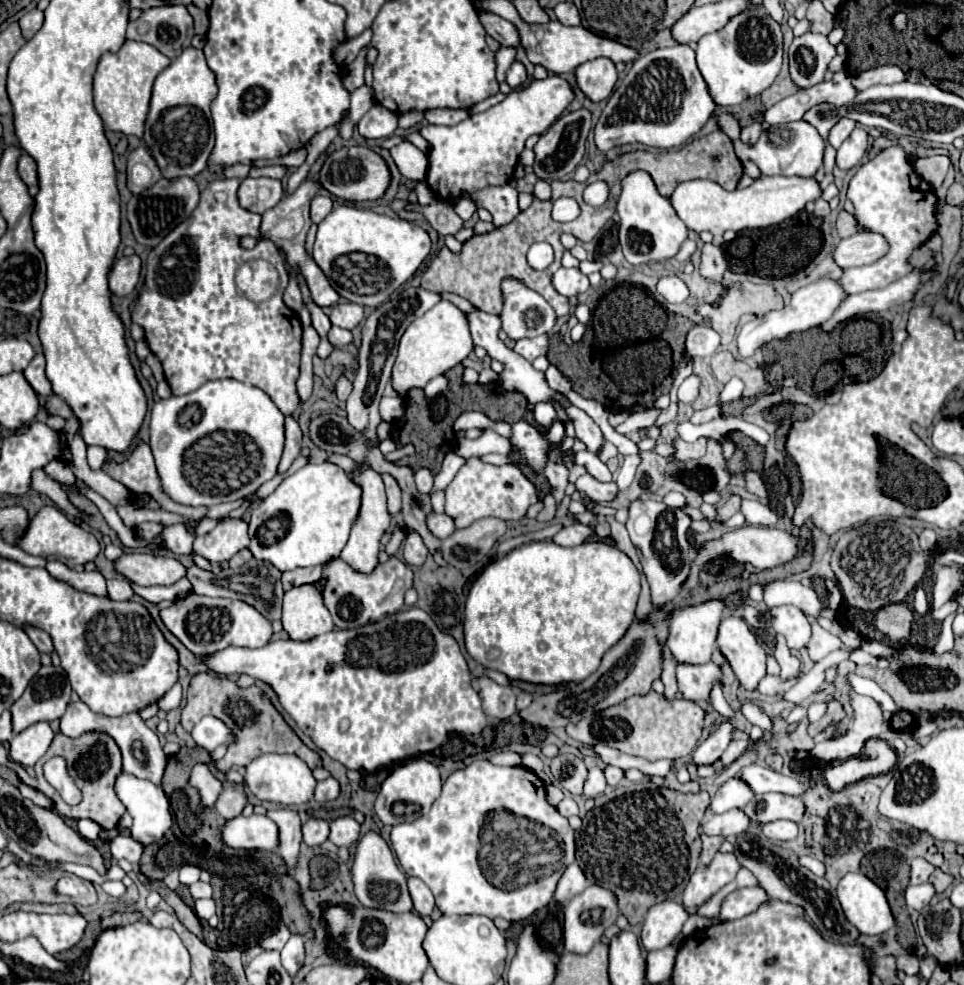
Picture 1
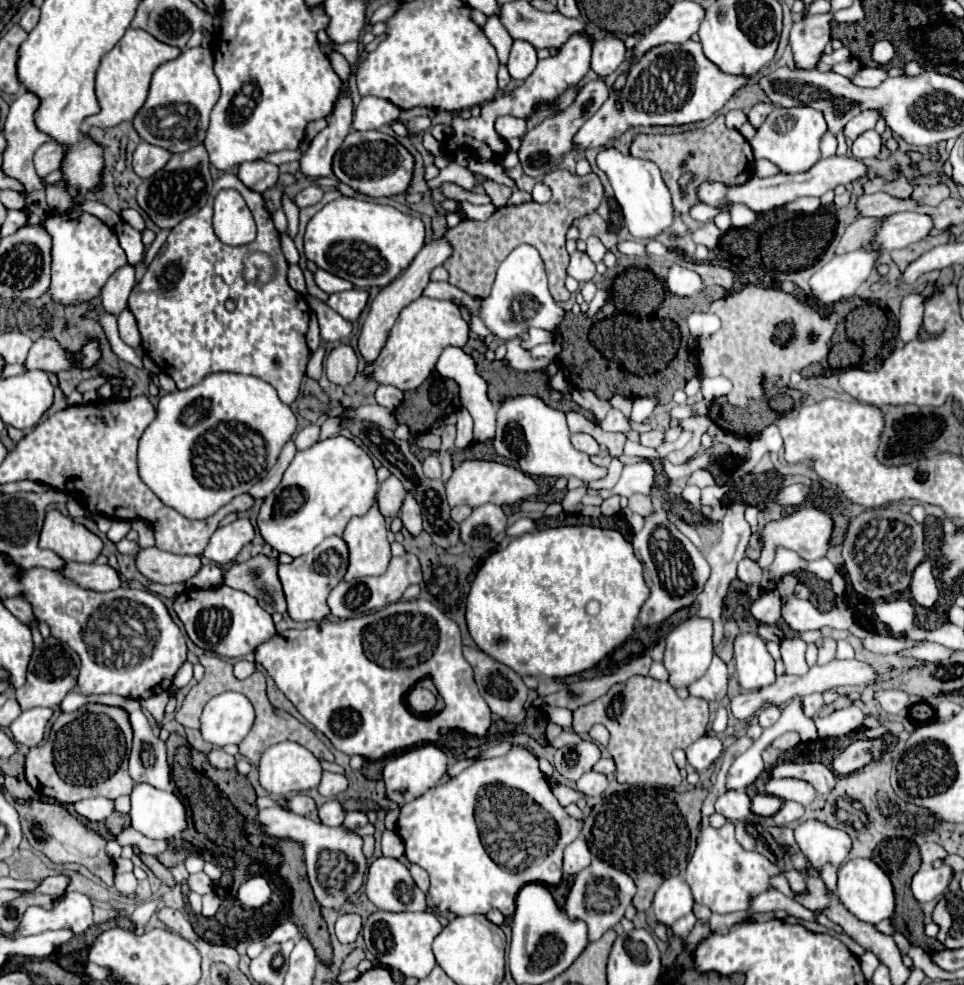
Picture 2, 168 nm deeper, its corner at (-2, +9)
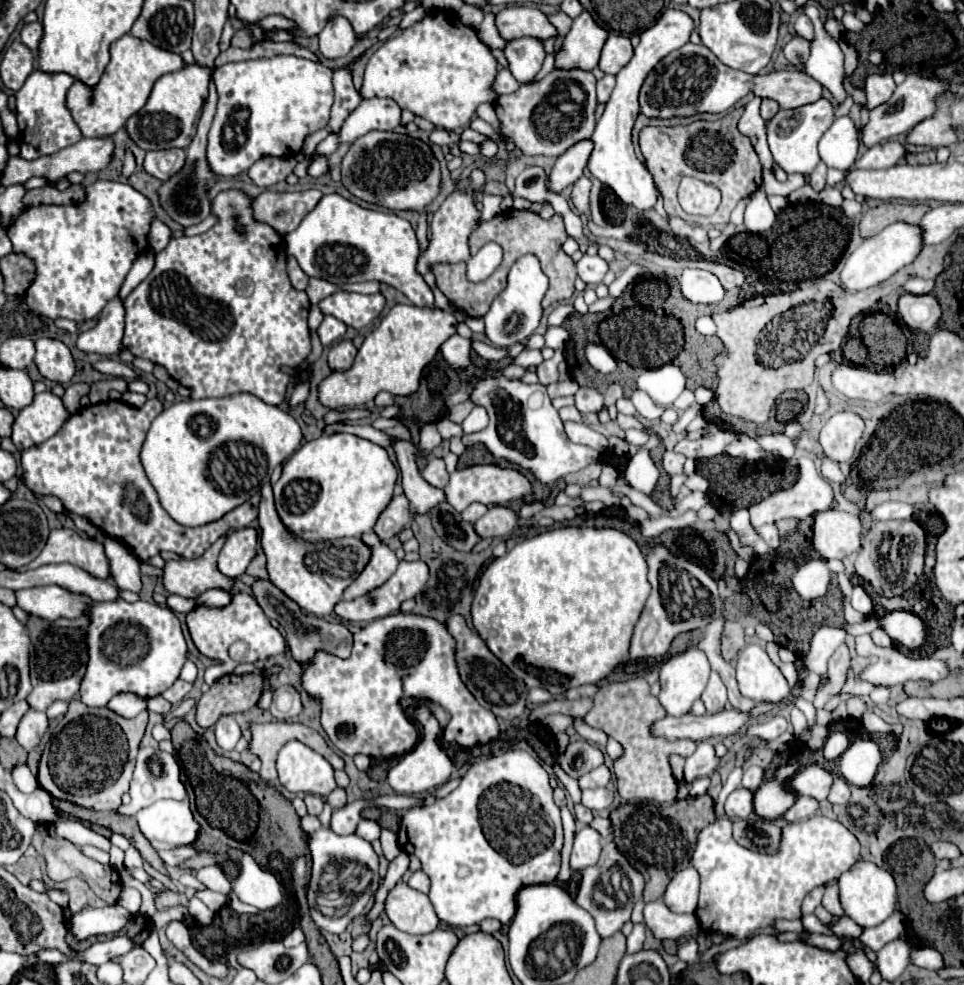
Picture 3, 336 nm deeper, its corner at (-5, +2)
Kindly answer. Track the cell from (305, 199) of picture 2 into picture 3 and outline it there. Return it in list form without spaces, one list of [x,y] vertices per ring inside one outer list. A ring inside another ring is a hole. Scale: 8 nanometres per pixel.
[[[266,189],[252,199],[252,215],[258,223],[270,225],[278,235],[290,233],[322,199],[318,189],[272,191]]]

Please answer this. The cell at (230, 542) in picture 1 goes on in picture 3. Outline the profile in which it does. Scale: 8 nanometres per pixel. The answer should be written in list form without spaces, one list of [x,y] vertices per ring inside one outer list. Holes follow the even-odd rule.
[[[252,527],[228,533],[218,557],[218,569],[228,577],[240,577],[248,563],[256,557],[258,533]]]

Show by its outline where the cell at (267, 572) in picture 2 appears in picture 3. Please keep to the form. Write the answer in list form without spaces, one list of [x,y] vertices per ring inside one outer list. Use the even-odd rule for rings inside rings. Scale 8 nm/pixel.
[[[258,579],[252,585],[252,589],[254,589],[256,601],[262,607],[262,611],[266,613],[266,617],[276,619],[286,629],[286,641],[288,641],[288,645],[292,649],[292,657],[300,663],[302,671],[310,665],[310,659],[316,655],[316,651],[326,651],[330,655],[338,655],[340,659],[350,657],[350,653],[352,653],[352,633],[348,631],[346,625],[342,625],[338,621],[330,623],[330,621],[320,619],[316,615],[302,613],[302,609],[290,597],[286,597],[278,587],[274,587],[270,581]]]

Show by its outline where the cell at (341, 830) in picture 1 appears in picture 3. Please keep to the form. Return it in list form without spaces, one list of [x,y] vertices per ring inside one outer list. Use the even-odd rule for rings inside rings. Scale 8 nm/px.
[[[362,819],[360,825],[358,825],[358,829],[356,829],[356,835],[362,837],[362,839],[366,839],[366,841],[374,841],[374,839],[380,837],[380,831],[382,831],[382,827],[376,821]]]

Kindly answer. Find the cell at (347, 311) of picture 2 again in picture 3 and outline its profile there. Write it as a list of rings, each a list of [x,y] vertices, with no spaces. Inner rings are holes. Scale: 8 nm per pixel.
[[[336,291],[324,297],[318,303],[318,307],[324,315],[332,315],[354,329],[362,329],[374,317],[380,315],[380,311],[384,309],[384,303],[386,299],[382,297],[382,293],[362,295],[362,293],[352,293],[352,291]]]

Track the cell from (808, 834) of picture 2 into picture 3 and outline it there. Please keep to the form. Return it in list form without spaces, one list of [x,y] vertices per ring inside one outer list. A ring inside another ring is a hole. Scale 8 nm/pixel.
[[[816,815],[804,821],[786,823],[782,827],[782,843],[774,855],[756,853],[742,845],[738,845],[732,837],[732,821],[728,817],[720,817],[698,833],[696,851],[692,855],[692,865],[698,869],[702,885],[700,885],[700,901],[696,907],[696,917],[704,933],[720,933],[730,939],[748,941],[756,931],[764,927],[772,927],[778,919],[800,919],[800,905],[804,897],[818,885],[826,885],[832,879],[838,879],[844,871],[848,871],[860,857],[858,839],[834,819],[824,815]]]

